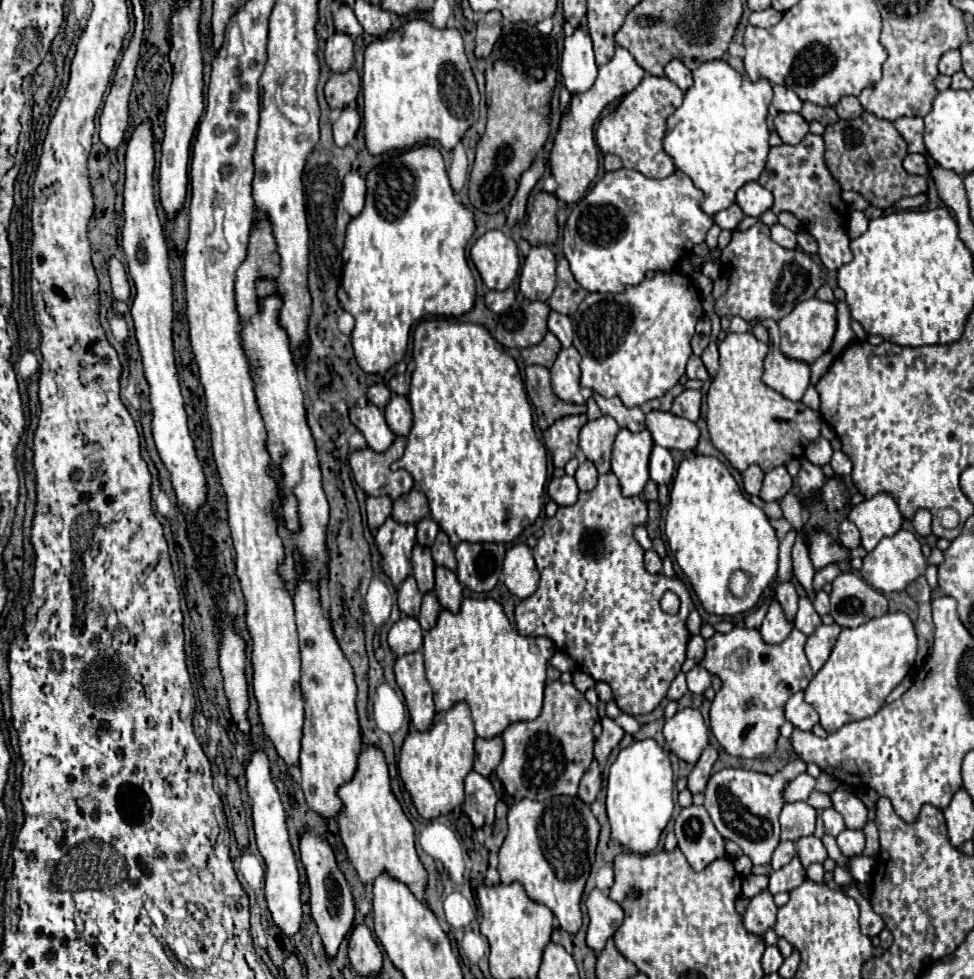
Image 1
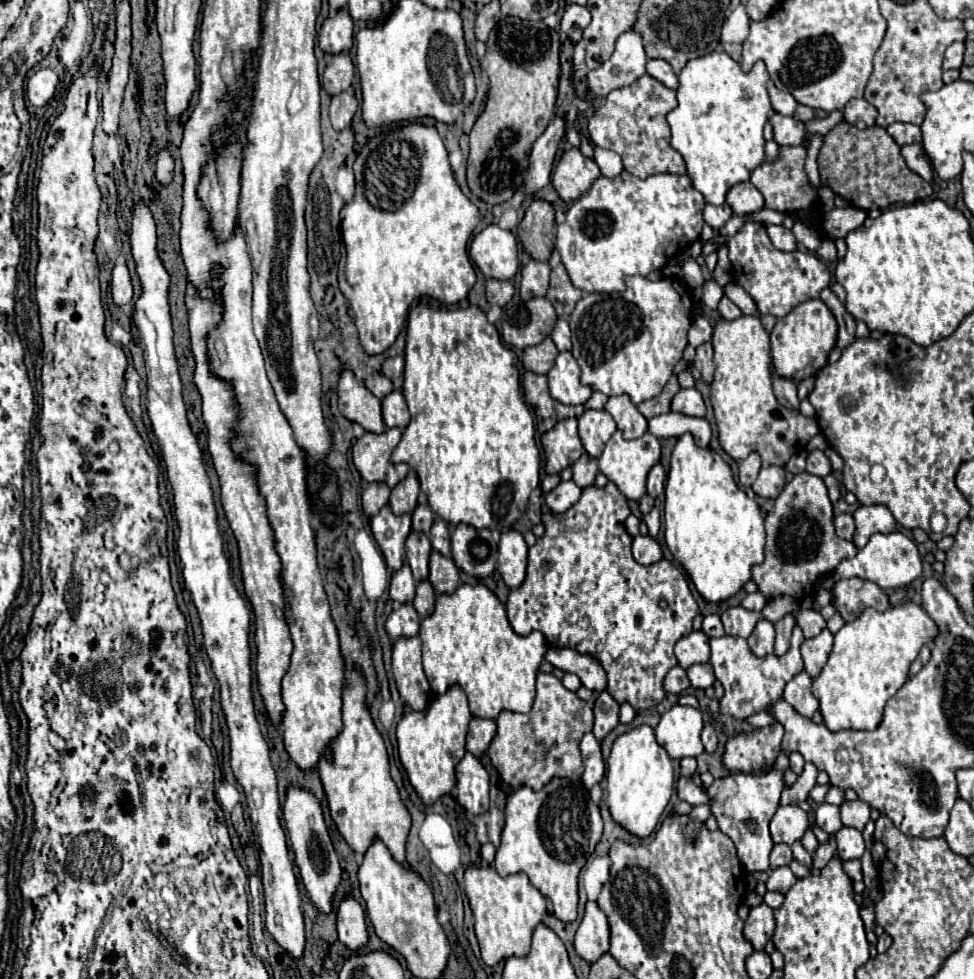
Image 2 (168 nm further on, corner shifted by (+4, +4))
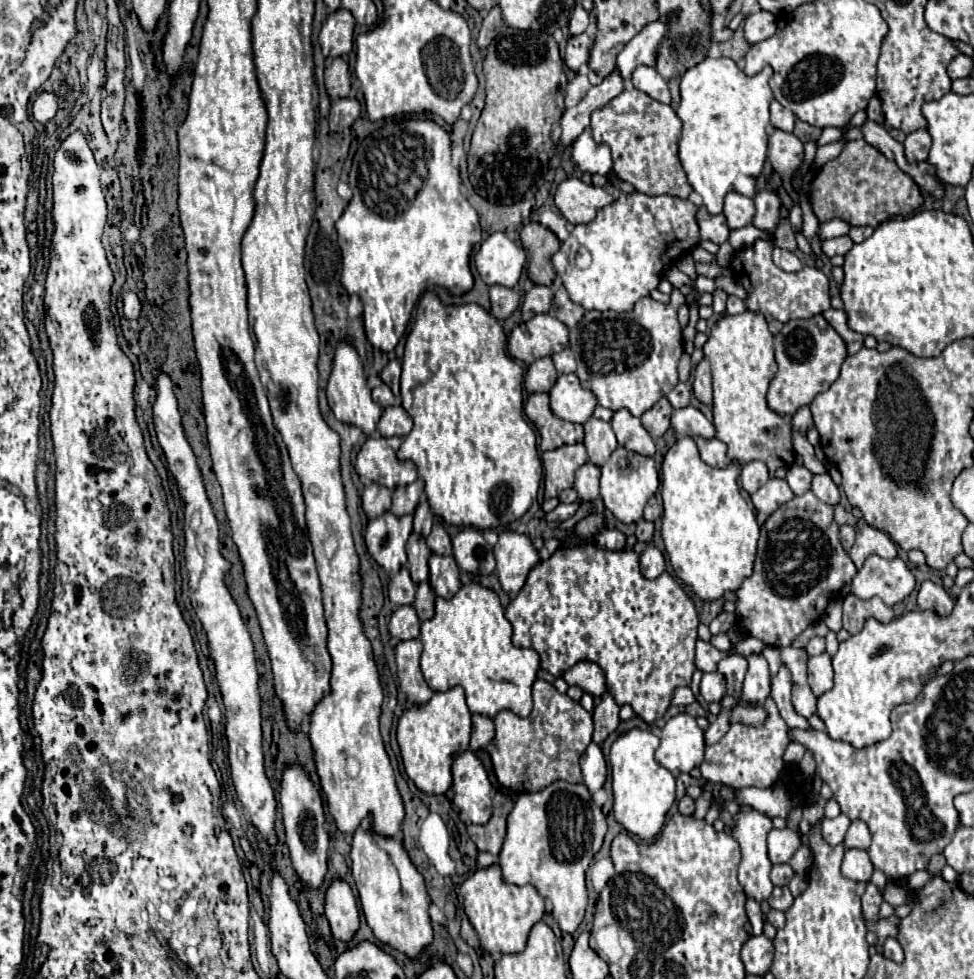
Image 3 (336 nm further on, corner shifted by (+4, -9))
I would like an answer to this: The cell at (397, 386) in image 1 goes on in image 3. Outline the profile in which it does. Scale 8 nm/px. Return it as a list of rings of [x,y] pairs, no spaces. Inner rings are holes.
[[[398,360],[390,361],[382,369],[380,377],[382,377],[382,381],[390,387],[396,397],[400,396],[401,364]]]

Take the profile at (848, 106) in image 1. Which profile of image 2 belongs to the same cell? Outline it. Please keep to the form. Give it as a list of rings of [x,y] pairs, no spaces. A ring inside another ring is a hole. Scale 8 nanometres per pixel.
[[[852,100],[844,108],[844,120],[856,128],[872,128],[876,126],[876,108],[866,100]]]

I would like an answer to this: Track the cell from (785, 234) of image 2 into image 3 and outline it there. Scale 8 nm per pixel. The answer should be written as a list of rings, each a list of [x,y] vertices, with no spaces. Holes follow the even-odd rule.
[[[774,247],[774,263],[784,271],[800,271],[802,269],[800,259],[792,251],[780,249],[780,247]]]

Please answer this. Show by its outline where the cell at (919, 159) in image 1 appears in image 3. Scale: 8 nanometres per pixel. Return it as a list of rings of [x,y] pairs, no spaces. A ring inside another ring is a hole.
[[[918,129],[914,133],[910,133],[904,141],[904,155],[908,163],[920,163],[928,159],[928,151],[930,151],[932,139],[928,135],[926,129]]]

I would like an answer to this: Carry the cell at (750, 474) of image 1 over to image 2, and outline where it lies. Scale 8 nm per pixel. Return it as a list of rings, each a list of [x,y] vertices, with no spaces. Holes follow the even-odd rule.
[[[752,452],[748,458],[740,460],[738,462],[738,478],[740,478],[740,484],[752,486],[752,482],[756,480],[760,468],[762,468],[762,460],[760,460],[760,454],[756,454],[756,452]]]

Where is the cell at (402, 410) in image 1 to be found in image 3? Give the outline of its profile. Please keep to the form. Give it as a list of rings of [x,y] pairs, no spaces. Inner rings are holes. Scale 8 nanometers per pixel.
[[[394,405],[382,411],[378,421],[378,433],[382,437],[406,437],[412,429],[412,417],[404,411],[404,407]]]

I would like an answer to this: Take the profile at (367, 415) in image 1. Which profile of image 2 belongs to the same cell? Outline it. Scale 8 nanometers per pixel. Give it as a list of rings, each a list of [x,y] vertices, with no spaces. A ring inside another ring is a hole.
[[[344,368],[338,378],[338,408],[348,420],[358,422],[368,432],[380,434],[386,430],[380,400],[368,392],[364,382],[356,380],[354,372],[348,368]]]

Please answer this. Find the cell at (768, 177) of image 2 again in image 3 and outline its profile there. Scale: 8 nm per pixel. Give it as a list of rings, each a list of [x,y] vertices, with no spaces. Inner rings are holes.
[[[762,189],[756,193],[754,203],[756,203],[756,215],[752,225],[764,231],[774,231],[778,225],[778,211],[782,205],[780,197],[770,189]]]

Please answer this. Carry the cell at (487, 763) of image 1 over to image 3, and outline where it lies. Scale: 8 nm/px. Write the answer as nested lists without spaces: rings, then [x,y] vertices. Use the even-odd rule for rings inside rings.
[[[472,715],[472,739],[470,739],[470,751],[478,751],[486,747],[494,739],[494,723],[488,717]]]

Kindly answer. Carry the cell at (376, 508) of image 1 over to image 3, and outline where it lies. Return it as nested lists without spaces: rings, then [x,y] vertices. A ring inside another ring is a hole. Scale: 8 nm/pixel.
[[[376,483],[366,485],[364,493],[362,493],[362,509],[370,519],[376,519],[380,515],[384,515],[390,509],[392,503],[392,493],[386,487],[380,487]]]

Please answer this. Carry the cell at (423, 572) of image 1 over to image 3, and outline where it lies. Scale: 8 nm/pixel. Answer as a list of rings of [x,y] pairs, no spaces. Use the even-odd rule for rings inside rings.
[[[412,533],[408,543],[406,543],[406,553],[408,553],[408,563],[410,563],[410,575],[412,581],[418,585],[422,581],[428,581],[428,557],[432,555],[428,551],[428,545],[420,535]]]

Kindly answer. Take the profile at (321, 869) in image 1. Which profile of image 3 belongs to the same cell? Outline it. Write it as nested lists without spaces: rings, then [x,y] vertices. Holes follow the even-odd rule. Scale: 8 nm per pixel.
[[[294,765],[284,769],[282,785],[280,785],[280,807],[286,827],[286,845],[290,849],[292,865],[298,877],[312,889],[320,889],[328,871],[328,833],[324,829],[324,807],[318,791],[314,789],[308,773]]]

